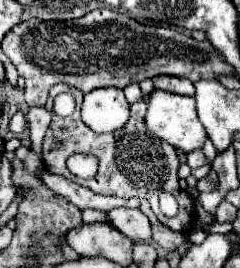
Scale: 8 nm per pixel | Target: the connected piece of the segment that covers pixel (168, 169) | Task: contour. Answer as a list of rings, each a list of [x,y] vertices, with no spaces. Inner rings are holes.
[[[56,84],[50,90],[46,110],[52,112],[54,98],[58,94],[62,94],[62,92],[70,92],[74,96],[76,112],[72,116],[68,116],[68,118],[60,118],[60,116],[52,118],[52,124],[50,124],[50,128],[48,128],[46,136],[44,136],[44,146],[42,146],[42,160],[46,164],[46,170],[50,170],[52,174],[62,174],[68,180],[72,180],[72,182],[76,182],[80,186],[86,186],[86,188],[90,188],[92,192],[98,192],[98,194],[110,194],[110,196],[122,196],[122,198],[132,198],[132,196],[146,198],[160,222],[164,222],[172,230],[188,232],[192,228],[194,218],[196,218],[194,200],[192,200],[192,196],[188,192],[184,192],[178,186],[178,164],[180,164],[180,160],[176,156],[174,146],[166,144],[164,140],[158,140],[152,132],[146,132],[146,124],[144,124],[146,104],[142,100],[132,104],[130,120],[120,130],[110,132],[110,134],[96,134],[82,122],[81,106],[84,94],[78,92],[76,88],[70,88],[66,84]],[[56,142],[62,142],[62,148],[56,148]],[[72,154],[92,154],[92,156],[98,158],[98,172],[96,172],[96,176],[92,180],[82,180],[82,178],[76,178],[76,176],[72,176],[68,172],[66,160]],[[162,190],[174,194],[178,204],[180,204],[180,210],[178,210],[178,214],[174,218],[164,216],[160,212],[160,208],[158,208],[158,192],[162,192]]]

